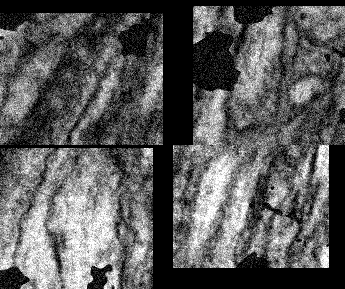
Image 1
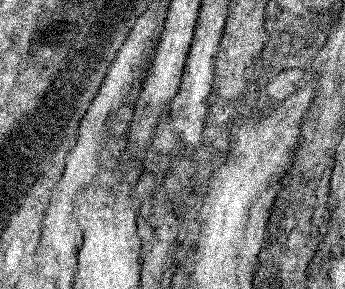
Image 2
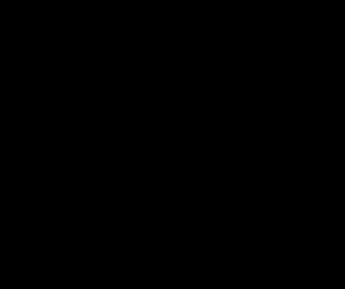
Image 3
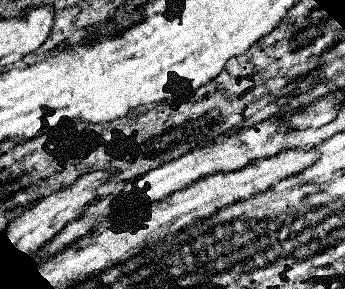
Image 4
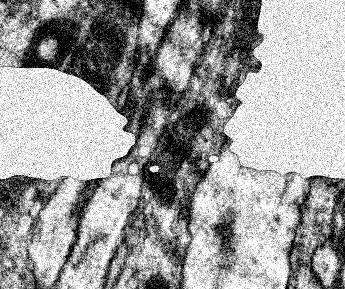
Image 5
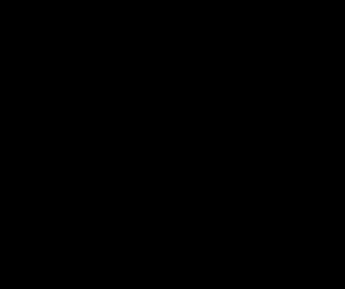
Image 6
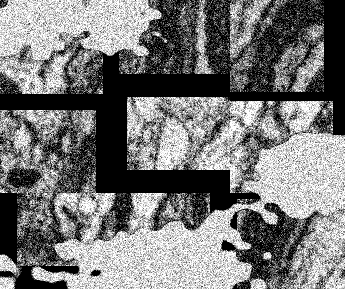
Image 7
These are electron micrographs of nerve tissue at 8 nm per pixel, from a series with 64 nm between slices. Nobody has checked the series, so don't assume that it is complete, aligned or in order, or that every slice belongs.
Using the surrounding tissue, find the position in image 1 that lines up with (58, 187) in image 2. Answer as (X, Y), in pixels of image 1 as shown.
(38, 190)

